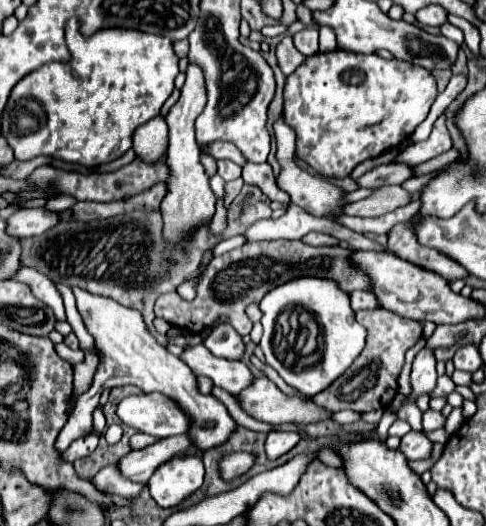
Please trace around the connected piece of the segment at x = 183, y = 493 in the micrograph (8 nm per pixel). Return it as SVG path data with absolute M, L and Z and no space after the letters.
M200 456L176 458L160 466L148 486L150 496L160 508L174 508L192 496L204 482L204 466Z

